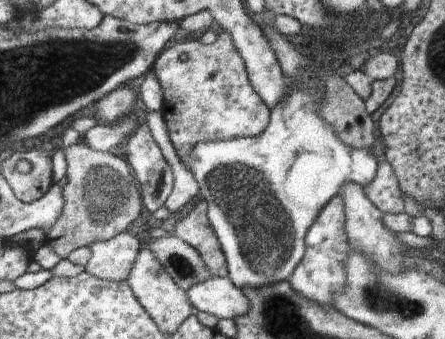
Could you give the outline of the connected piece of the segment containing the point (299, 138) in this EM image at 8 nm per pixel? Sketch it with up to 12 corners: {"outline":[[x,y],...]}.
{"outline":[[312,67],[260,135],[181,161],[238,289],[288,281],[344,183],[378,162],[322,119]]}

